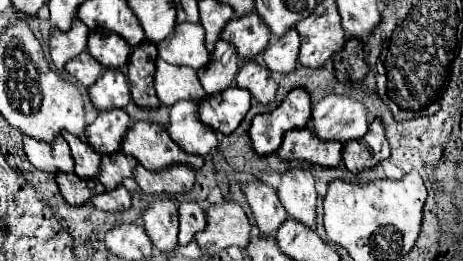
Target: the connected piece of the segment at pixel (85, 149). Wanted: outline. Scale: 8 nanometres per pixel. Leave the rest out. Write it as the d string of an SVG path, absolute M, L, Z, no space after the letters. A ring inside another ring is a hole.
M64 131L62 137L68 141L68 145L72 149L72 157L76 161L74 173L78 177L86 177L86 179L96 177L98 175L98 169L100 169L102 155L96 153L96 151L92 151L92 147L86 141L76 139L76 135L68 135L68 131Z

